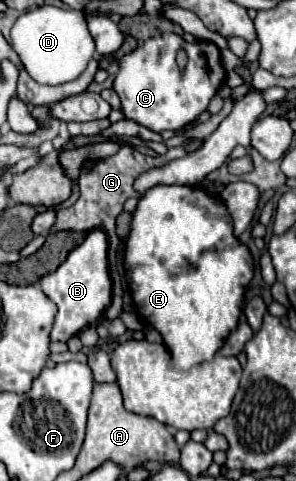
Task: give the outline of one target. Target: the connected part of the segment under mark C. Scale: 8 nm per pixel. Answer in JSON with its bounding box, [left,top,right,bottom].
[114,33,224,133]

